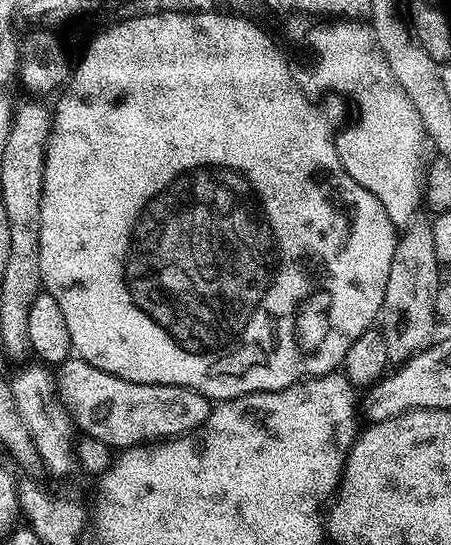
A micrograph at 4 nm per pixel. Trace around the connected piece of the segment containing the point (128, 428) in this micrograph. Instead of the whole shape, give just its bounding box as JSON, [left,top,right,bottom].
[59,359,209,451]

